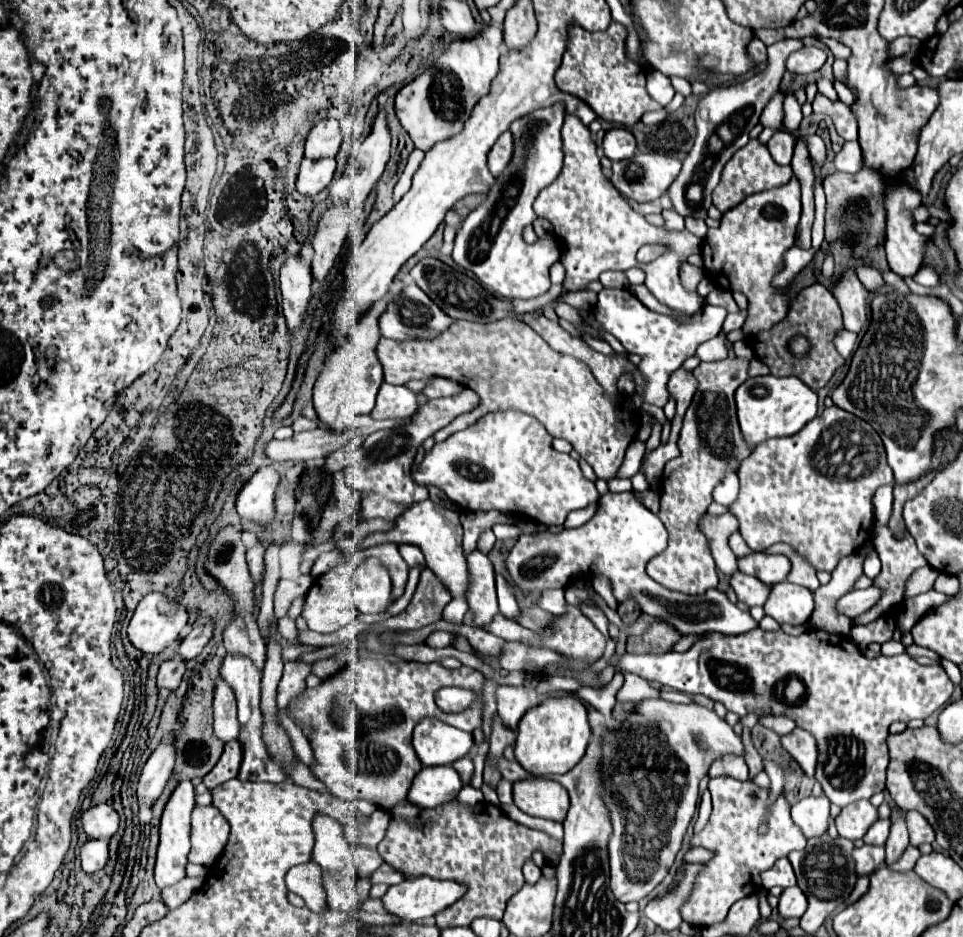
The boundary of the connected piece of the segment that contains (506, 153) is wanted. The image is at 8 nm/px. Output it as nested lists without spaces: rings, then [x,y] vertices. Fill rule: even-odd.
[[[508,130],[496,140],[496,144],[488,154],[488,168],[494,176],[500,176],[506,170],[506,164],[510,164],[512,150],[514,150],[514,142],[512,142],[512,132]]]

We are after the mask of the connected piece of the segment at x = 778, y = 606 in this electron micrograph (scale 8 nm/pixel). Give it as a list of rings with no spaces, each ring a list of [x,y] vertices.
[[[780,582],[772,586],[770,598],[764,604],[764,612],[782,624],[804,624],[814,610],[814,596],[808,588],[790,582]]]

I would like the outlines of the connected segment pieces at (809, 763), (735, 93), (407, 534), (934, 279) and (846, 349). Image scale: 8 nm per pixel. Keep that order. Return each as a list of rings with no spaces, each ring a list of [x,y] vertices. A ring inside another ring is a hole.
[[[794,728],[790,734],[782,736],[782,746],[798,760],[802,770],[814,778],[814,768],[818,764],[818,744],[814,744],[814,736],[802,728]]]
[[[780,40],[772,46],[768,46],[768,68],[764,72],[760,72],[758,76],[744,80],[744,82],[736,82],[730,86],[716,86],[712,88],[706,96],[700,98],[698,106],[696,106],[696,140],[694,146],[690,150],[690,154],[686,156],[680,174],[676,176],[674,184],[670,186],[670,200],[674,204],[674,210],[680,216],[692,216],[692,218],[708,218],[708,208],[712,204],[710,196],[712,190],[718,186],[720,180],[720,172],[724,168],[724,164],[734,156],[734,152],[738,148],[742,148],[748,140],[750,140],[750,130],[758,124],[758,118],[764,110],[764,106],[768,104],[770,96],[774,92],[778,92],[778,84],[780,78],[784,74],[784,62],[786,58],[794,52],[800,50],[804,44],[802,40]],[[690,186],[702,186],[702,196],[698,200],[696,206],[688,206],[690,198],[688,198],[688,188]]]
[[[434,500],[416,502],[396,520],[396,528],[392,532],[371,534],[363,542],[368,544],[366,548],[384,542],[418,546],[424,552],[426,566],[440,578],[440,582],[448,588],[452,598],[466,598],[466,592],[470,586],[470,572],[468,572],[468,562],[462,550],[460,514],[456,510],[436,504]]]
[[[924,266],[918,271],[918,276],[914,276],[913,280],[925,287],[935,287],[940,284],[940,274],[934,266]]]
[[[842,330],[836,338],[834,338],[834,344],[836,344],[836,350],[840,352],[842,358],[850,358],[856,348],[858,348],[858,336],[854,332],[848,332],[848,330]]]

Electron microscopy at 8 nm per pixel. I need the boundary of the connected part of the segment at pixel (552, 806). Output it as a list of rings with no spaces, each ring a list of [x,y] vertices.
[[[528,778],[514,784],[514,804],[538,818],[562,822],[566,818],[566,808],[570,808],[570,796],[562,784],[554,780]]]

